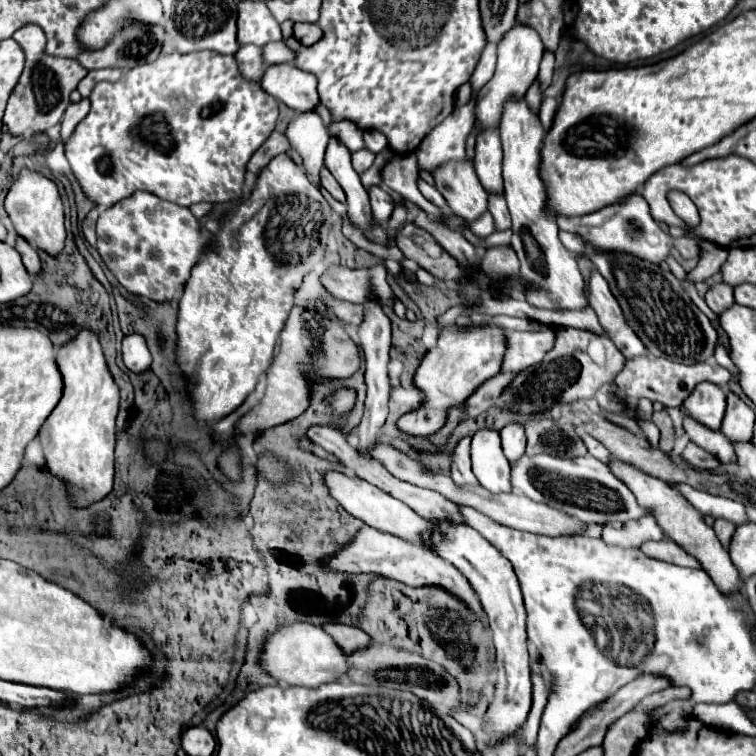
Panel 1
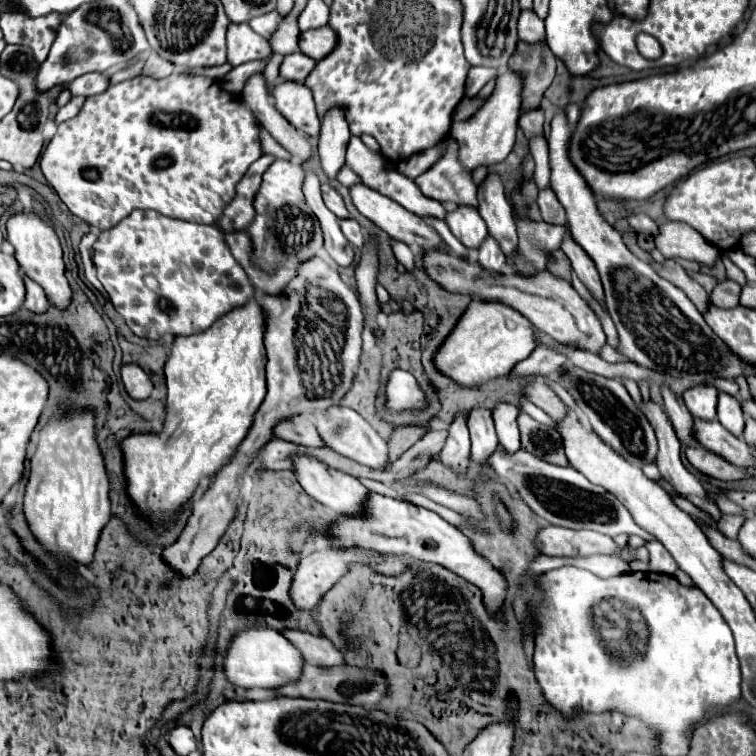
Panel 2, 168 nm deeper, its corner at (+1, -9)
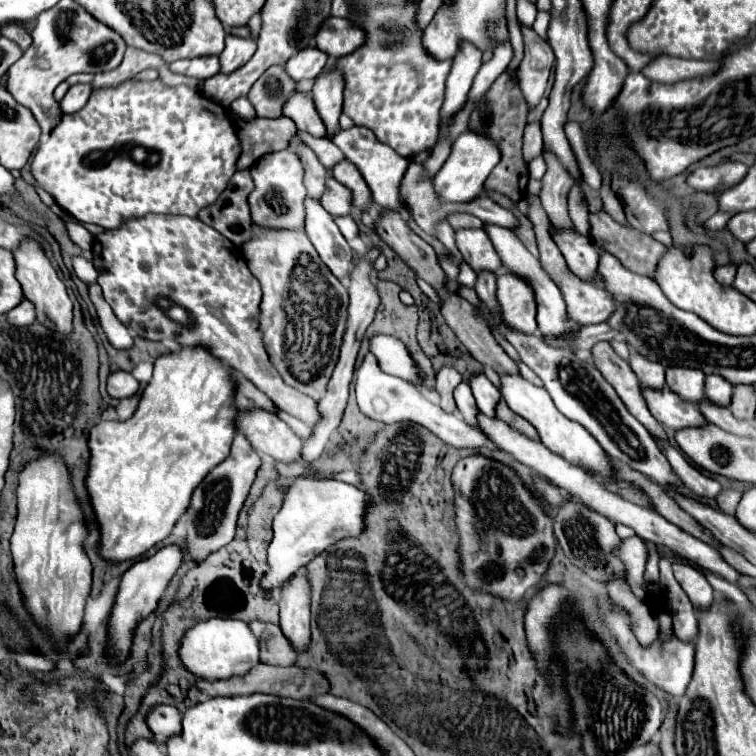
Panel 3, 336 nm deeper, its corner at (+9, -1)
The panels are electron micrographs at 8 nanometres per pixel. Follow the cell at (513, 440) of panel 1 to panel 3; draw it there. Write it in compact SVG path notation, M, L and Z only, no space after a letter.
M483 372L471 374L469 380L471 380L469 386L471 386L471 390L473 390L473 396L475 396L477 408L479 408L485 416L493 418L493 406L495 406L495 404L499 402L499 398L501 398L499 390L487 380L487 376L485 376Z

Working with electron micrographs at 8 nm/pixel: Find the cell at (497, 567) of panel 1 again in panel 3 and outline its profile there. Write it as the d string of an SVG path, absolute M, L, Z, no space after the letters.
M297 478L283 498L283 506L273 518L273 540L267 548L269 570L261 578L261 590L273 594L281 590L303 566L307 566L325 548L345 536L357 536L363 528L365 504L369 496L353 484L337 480Z

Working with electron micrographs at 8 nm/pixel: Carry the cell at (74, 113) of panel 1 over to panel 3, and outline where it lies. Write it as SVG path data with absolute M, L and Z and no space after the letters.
M75 84L75 86L71 86L69 92L65 94L65 98L61 100L61 110L63 112L81 110L87 104L87 100L89 100L91 90L93 90L91 84Z

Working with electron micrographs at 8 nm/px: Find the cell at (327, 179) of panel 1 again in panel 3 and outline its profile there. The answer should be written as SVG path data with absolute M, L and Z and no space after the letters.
M327 178L327 188L325 194L321 196L321 206L331 214L331 216L349 216L353 204L351 190L339 184L335 178Z

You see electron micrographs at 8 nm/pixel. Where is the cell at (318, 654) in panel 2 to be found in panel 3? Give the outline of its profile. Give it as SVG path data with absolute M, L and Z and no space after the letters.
M249 622L247 624L251 632L257 636L261 644L261 662L273 664L273 666L291 666L297 660L297 652L293 652L293 646L285 636L281 634L281 628L275 624L261 624L261 622Z

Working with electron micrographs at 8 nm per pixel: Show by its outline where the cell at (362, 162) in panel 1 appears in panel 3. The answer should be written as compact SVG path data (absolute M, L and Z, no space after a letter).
M299 132L299 138L303 140L303 144L307 144L307 148L311 148L315 152L315 156L319 158L319 162L331 170L331 166L337 160L343 160L343 152L331 142L331 138L311 138L305 132Z

